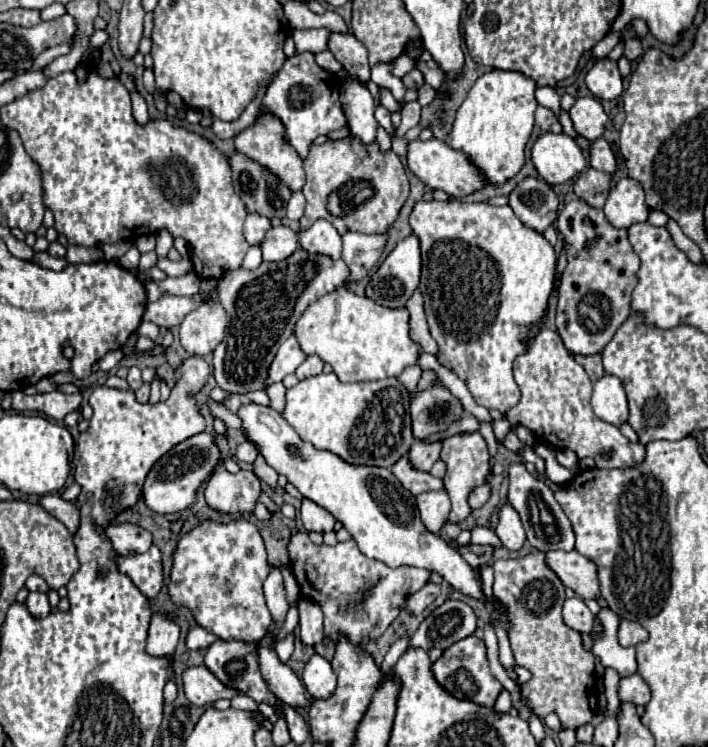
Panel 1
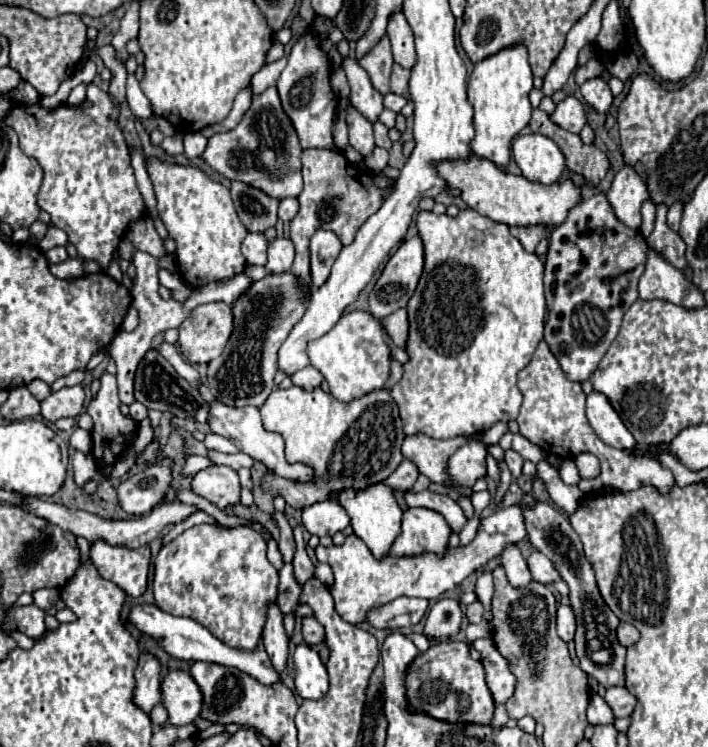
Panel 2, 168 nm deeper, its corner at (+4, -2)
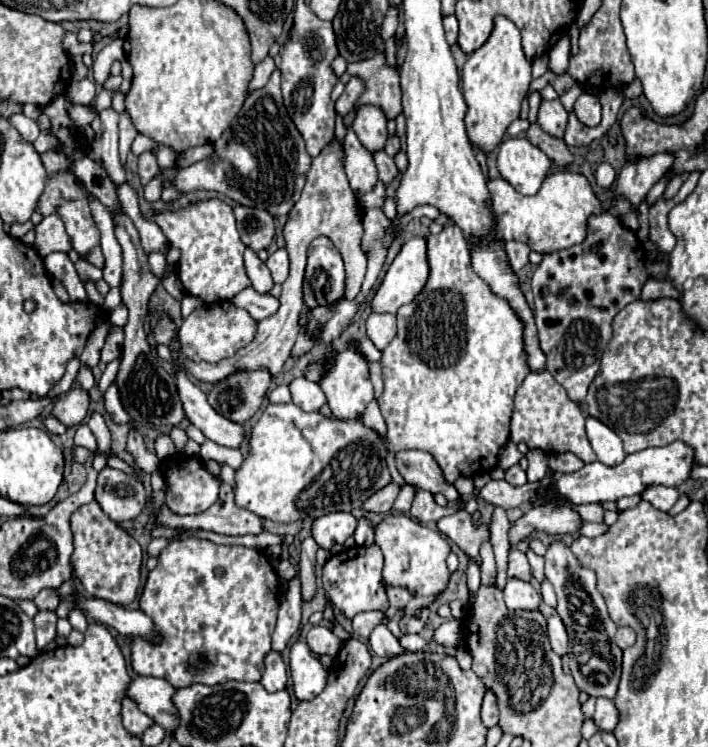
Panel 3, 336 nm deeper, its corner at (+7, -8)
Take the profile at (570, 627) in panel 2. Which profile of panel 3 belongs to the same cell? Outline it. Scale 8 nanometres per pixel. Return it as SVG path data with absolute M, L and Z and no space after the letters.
M551 616L547 620L547 636L549 636L549 642L551 642L551 648L555 650L555 654L563 656L567 652L567 642L569 642L569 636L563 628L563 622L559 620L559 616Z

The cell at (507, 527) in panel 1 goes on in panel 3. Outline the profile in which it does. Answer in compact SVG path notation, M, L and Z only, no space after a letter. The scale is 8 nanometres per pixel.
M509 578L505 586L505 604L511 610L537 610L541 598L539 592L529 582Z

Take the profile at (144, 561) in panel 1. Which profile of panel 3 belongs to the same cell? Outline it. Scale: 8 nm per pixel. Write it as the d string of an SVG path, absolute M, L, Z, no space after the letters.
M97 502L85 504L73 512L71 532L75 544L75 550L71 554L73 576L95 598L103 598L119 606L131 604L137 598L137 588L141 580L143 550L139 542L129 536L119 524L109 520L109 516L99 508Z

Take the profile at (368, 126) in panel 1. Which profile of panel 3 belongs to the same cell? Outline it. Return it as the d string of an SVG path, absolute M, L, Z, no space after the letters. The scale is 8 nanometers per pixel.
M351 128L345 136L345 174L357 198L371 192L377 184L377 168L373 156L361 146Z

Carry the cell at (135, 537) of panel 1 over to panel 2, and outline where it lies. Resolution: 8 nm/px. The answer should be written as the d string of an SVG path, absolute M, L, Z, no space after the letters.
M26 498L28 504L24 506L24 510L60 526L62 530L66 532L72 532L76 536L84 536L90 544L94 544L96 540L104 540L104 542L110 542L114 546L126 546L126 548L138 548L138 546L144 546L144 544L150 544L164 528L168 522L176 524L176 522L182 522L184 518L188 518L192 512L196 512L198 508L196 506L188 506L188 504L182 504L182 502L174 502L174 504L166 504L166 502L160 502L150 514L146 516L140 516L140 518L132 518L132 520L104 520L96 514L90 514L90 512L82 512L82 510L70 510L66 506L60 506L60 504L50 504L46 500L40 500L40 498Z

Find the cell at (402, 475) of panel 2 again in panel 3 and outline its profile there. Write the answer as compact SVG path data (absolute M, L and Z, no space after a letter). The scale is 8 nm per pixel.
M387 484L385 488L381 488L379 492L375 492L375 496L371 496L371 500L367 500L365 504L363 504L363 510L365 512L381 512L381 514L385 514L385 512L389 512L391 508L393 508L393 502L395 502L395 498L397 498L397 494L399 494L399 486L397 484Z

